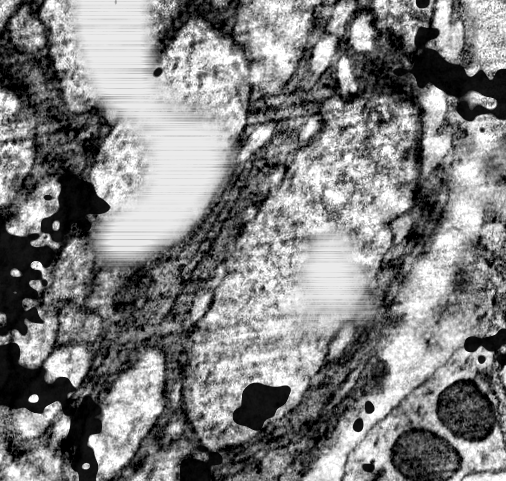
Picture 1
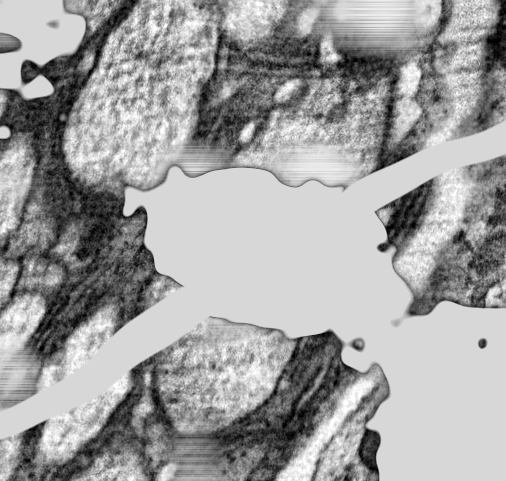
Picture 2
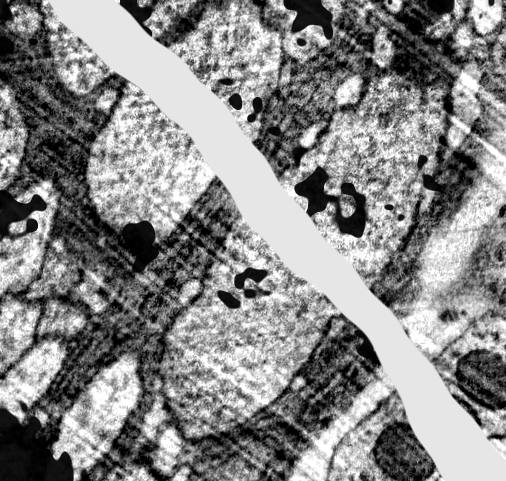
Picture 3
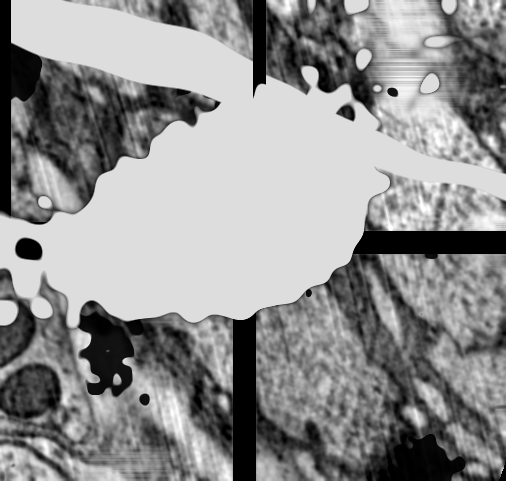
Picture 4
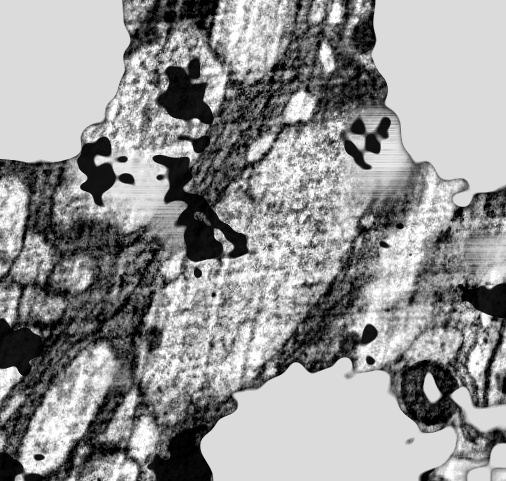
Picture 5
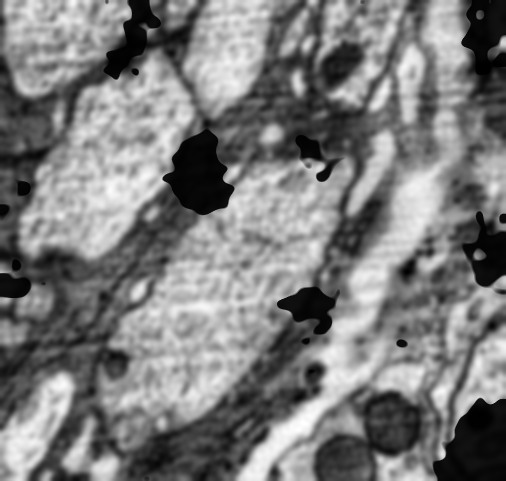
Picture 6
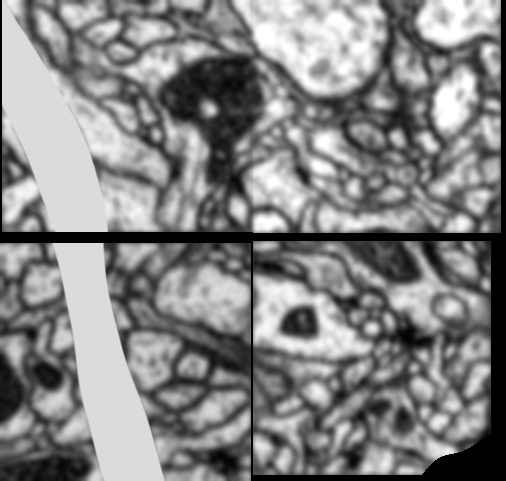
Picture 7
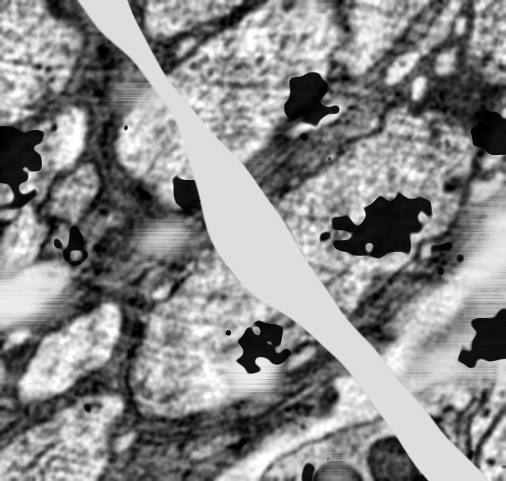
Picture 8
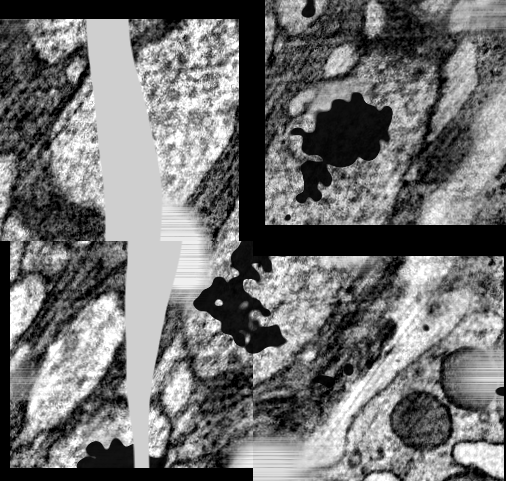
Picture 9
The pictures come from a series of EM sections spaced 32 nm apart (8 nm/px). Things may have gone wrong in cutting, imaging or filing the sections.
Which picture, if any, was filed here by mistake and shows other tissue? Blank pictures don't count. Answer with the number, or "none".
7

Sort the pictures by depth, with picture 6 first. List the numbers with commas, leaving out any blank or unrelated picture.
6, 5, 9, 3, 2, 1, 8, 4

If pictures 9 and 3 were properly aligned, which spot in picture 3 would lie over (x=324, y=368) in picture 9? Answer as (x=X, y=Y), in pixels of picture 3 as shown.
(x=312, y=398)

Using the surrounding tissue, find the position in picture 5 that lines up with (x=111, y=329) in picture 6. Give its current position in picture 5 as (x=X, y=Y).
(x=146, y=305)

